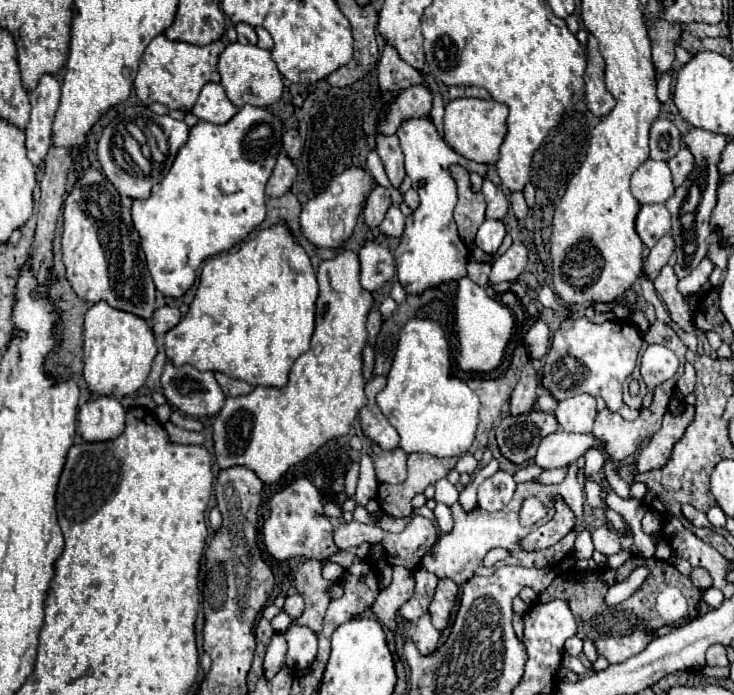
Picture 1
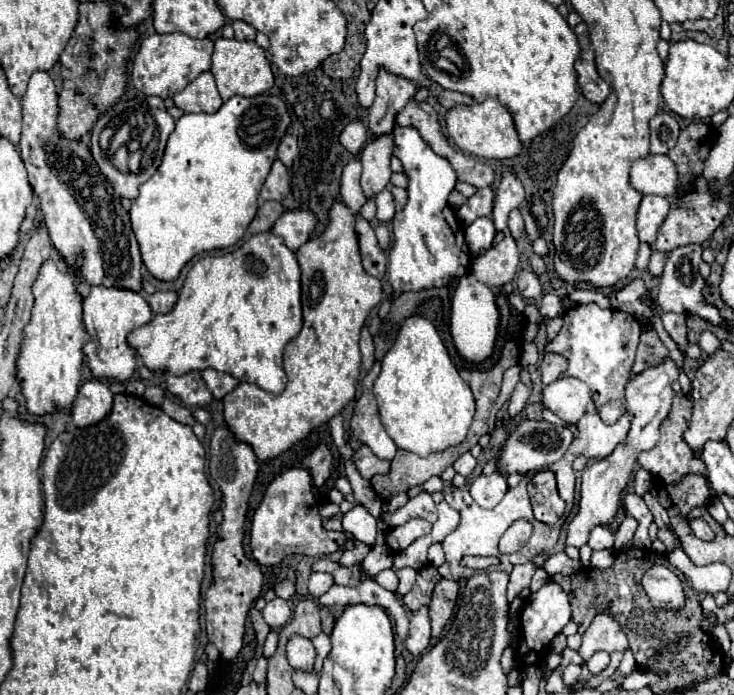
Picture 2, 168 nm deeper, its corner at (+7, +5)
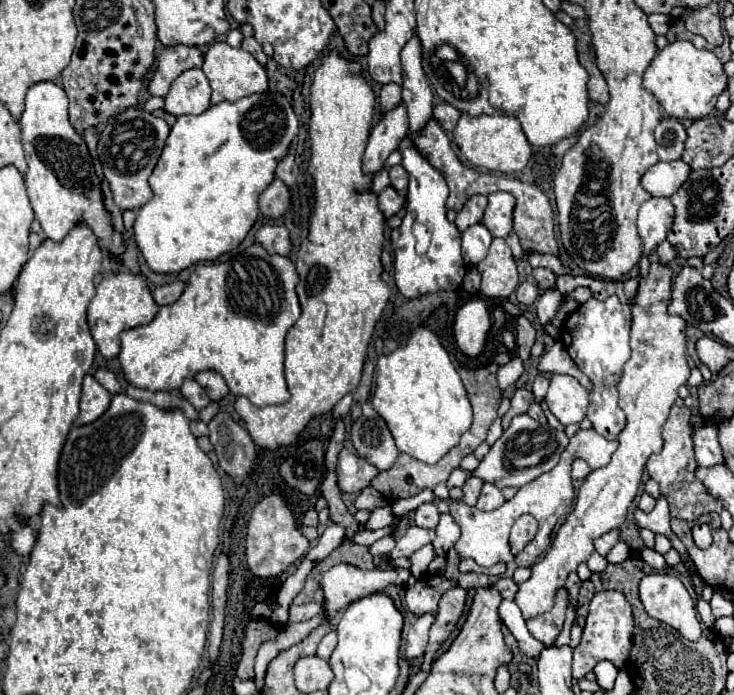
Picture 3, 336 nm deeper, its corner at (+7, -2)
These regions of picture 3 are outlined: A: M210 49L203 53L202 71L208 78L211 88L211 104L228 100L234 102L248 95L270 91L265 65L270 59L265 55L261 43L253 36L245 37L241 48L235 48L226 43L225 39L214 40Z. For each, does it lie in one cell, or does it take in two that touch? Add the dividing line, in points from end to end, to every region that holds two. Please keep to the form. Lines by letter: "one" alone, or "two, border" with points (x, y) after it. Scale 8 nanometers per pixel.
A: two, border (240, 48), (247, 50), (264, 66)

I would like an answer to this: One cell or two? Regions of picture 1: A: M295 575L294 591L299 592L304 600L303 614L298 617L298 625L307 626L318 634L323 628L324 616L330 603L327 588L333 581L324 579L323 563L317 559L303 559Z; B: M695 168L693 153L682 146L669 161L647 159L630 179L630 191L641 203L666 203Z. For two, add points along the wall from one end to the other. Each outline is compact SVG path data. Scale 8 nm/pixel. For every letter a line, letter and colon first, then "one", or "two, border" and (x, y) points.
A: one
B: two, border (666, 162), (670, 168), (672, 183), (676, 187)

